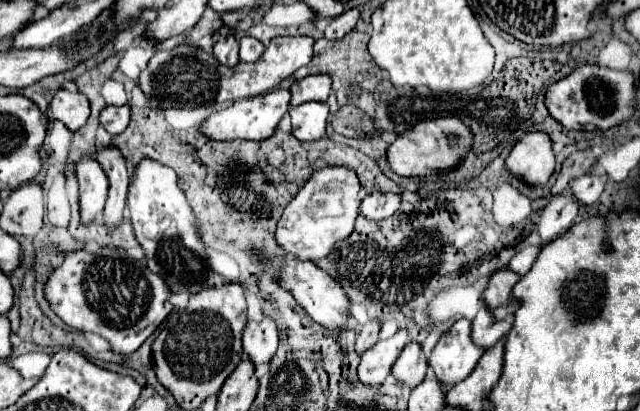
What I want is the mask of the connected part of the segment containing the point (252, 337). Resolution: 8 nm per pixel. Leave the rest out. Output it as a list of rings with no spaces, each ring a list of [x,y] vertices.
[[[269,315],[261,321],[247,321],[243,331],[243,351],[255,365],[269,363],[277,351],[277,325]]]

